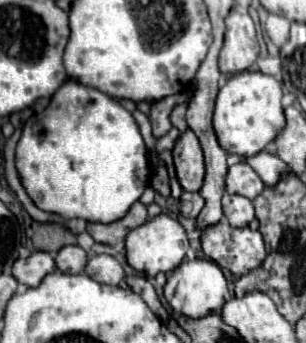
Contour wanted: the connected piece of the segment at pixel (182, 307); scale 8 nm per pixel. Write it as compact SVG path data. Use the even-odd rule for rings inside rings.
M184 259L174 271L168 273L168 281L164 285L164 297L170 303L170 307L192 319L218 311L224 305L226 291L228 291L226 277L222 269L210 259L192 259L192 261Z

